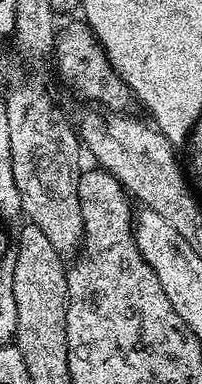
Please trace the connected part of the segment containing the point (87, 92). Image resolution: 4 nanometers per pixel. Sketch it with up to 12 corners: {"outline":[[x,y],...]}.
{"outline":[[86,24],[58,34],[59,77],[87,103],[128,107],[129,90]]}

